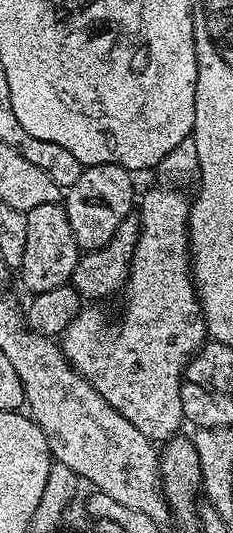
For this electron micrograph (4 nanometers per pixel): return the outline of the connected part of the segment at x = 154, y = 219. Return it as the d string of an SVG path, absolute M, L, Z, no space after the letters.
M162 183L159 184L159 189L150 189L146 194L141 194L140 204L136 209L136 216L138 218L138 222L140 223L140 239L136 243L136 251L132 255L132 263L130 264L130 280L126 282L124 286L124 298L126 297L126 310L122 313L122 318L119 319L118 322L109 321L108 318L105 317L104 314L101 313L101 308L98 307L84 307L80 312L76 315L76 319L72 319L72 323L68 323L68 327L62 334L60 334L60 348L63 355L66 357L67 361L70 362L71 367L76 369L81 377L86 380L88 383L92 383L96 387L96 391L100 391L100 395L102 398L106 400L112 407L116 407L116 411L120 411L120 415L124 415L124 419L128 419L128 423L132 423L132 427L136 427L136 431L140 431L140 435L144 435L149 441L153 441L155 443L165 443L170 440L171 437L175 436L179 432L178 429L181 425L184 425L184 418L182 416L182 404L180 403L180 387L182 386L182 379L186 375L186 364L193 359L194 354L198 352L199 349L202 348L203 345L206 344L208 340L208 334L206 332L206 320L204 319L204 315L202 314L202 304L198 302L198 293L194 289L194 274L190 267L190 202L191 198L189 196L185 197L183 190L178 187L171 187L169 184Z

